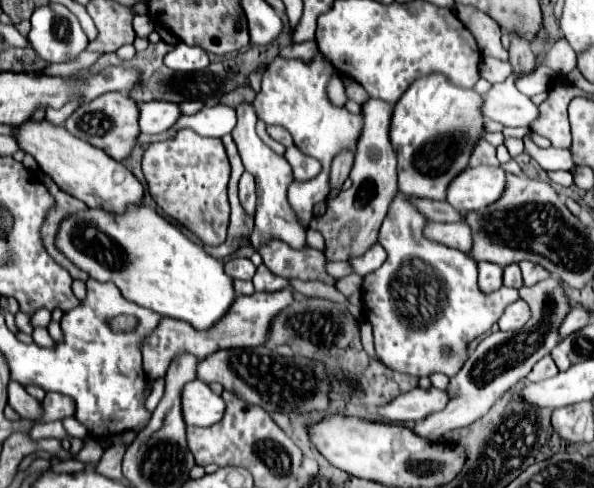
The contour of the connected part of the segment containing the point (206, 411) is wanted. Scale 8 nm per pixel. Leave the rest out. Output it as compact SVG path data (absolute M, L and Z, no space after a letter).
M195 379L183 389L183 417L187 425L209 427L221 421L225 413L225 401L221 395L211 391L207 383Z

